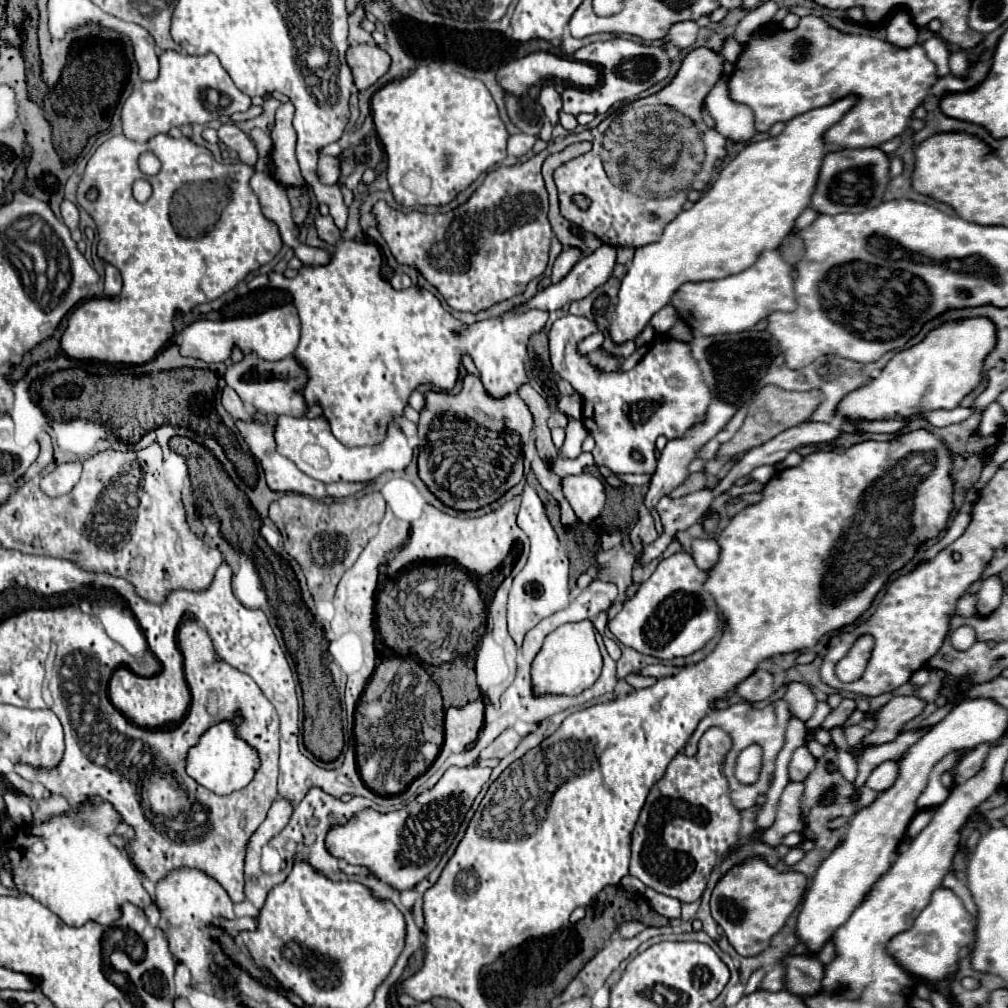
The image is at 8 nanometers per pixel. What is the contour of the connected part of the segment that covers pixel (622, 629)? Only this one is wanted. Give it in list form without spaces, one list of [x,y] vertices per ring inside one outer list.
[[[678,551],[662,559],[652,577],[642,583],[640,591],[608,623],[608,629],[622,645],[662,661],[692,655],[702,649],[718,629],[718,607],[704,589],[706,579],[708,573],[696,567],[690,553]]]

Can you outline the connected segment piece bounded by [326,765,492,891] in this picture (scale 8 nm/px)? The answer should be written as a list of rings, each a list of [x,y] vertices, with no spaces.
[[[478,765],[464,769],[450,767],[432,789],[420,793],[402,809],[380,813],[368,807],[356,813],[348,823],[330,827],[326,835],[326,847],[332,851],[332,855],[336,855],[336,859],[366,867],[368,873],[396,891],[412,889],[438,865],[444,851],[450,847],[474,797],[488,781],[490,771],[492,769],[482,769]]]

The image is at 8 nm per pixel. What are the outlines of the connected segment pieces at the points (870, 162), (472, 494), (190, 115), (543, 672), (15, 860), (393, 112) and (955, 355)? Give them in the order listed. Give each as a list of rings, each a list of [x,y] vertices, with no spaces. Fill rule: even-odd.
[[[878,147],[864,149],[840,149],[830,151],[824,157],[820,179],[812,195],[812,207],[818,213],[838,215],[838,213],[862,213],[870,207],[882,203],[886,185],[890,181],[890,157]]]
[[[466,375],[458,395],[426,393],[426,409],[418,421],[420,479],[442,503],[458,511],[490,505],[522,479],[522,445],[528,443],[530,431],[532,415],[518,395],[496,399],[476,377]]]
[[[164,51],[160,55],[160,75],[156,81],[148,81],[140,87],[140,91],[134,91],[128,101],[122,107],[122,127],[124,135],[134,141],[148,141],[150,137],[158,133],[168,133],[174,127],[180,125],[194,125],[194,123],[210,123],[214,117],[228,117],[232,113],[246,111],[250,107],[250,97],[244,95],[230,79],[228,71],[222,67],[216,55],[204,55],[204,57],[194,57],[186,53],[176,53],[176,51]]]
[[[592,621],[564,623],[548,633],[540,655],[532,661],[532,693],[534,695],[580,695],[600,677],[602,655],[596,643]]]
[[[90,799],[82,811],[74,811],[74,815],[62,815],[54,817],[48,823],[42,825],[32,825],[26,827],[18,833],[14,839],[12,847],[6,851],[12,863],[12,873],[14,873],[14,883],[18,891],[32,895],[40,903],[44,903],[50,911],[54,911],[64,923],[70,927],[82,927],[88,921],[108,925],[114,921],[114,909],[122,903],[132,903],[140,909],[152,903],[150,895],[144,891],[138,869],[132,863],[130,855],[126,849],[118,847],[110,835],[116,833],[116,827],[120,825],[120,815],[112,809],[110,803],[102,803],[98,799]],[[74,819],[82,821],[82,827],[74,825]]]
[[[422,65],[406,79],[398,79],[382,87],[372,99],[372,111],[376,133],[386,151],[390,191],[394,201],[402,207],[448,205],[482,173],[506,159],[506,143],[510,135],[504,121],[500,119],[490,91],[480,79],[470,79],[456,71]]]
[[[966,317],[942,323],[914,347],[898,351],[878,379],[852,391],[838,405],[836,415],[846,419],[896,419],[934,409],[954,409],[982,381],[984,359],[996,347],[996,327],[988,317]]]

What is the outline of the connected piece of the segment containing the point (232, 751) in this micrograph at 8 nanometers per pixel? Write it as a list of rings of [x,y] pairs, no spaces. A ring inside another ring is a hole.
[[[236,713],[232,719],[222,719],[218,723],[212,723],[198,739],[196,745],[188,749],[186,755],[186,773],[206,787],[208,791],[216,795],[230,795],[234,791],[244,789],[256,775],[256,767],[260,767],[260,755],[256,755],[256,749],[240,739],[238,727],[242,725],[242,717]]]

